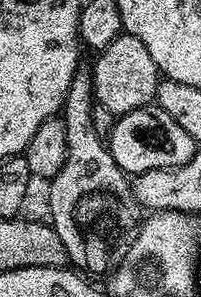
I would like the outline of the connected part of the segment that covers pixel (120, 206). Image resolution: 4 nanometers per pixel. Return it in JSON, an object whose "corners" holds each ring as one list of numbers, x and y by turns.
{"corners":[[79,68,72,76,68,96,60,111,68,136,68,156,64,156,64,168,48,182,48,222,54,227,56,236,60,236,67,259,75,262,73,265,79,271,106,276,126,258,128,248,138,235,138,227,144,221,144,211,138,205,131,179,116,164,109,145,104,144,103,135,98,134,96,124,92,124,95,105,91,71]]}

